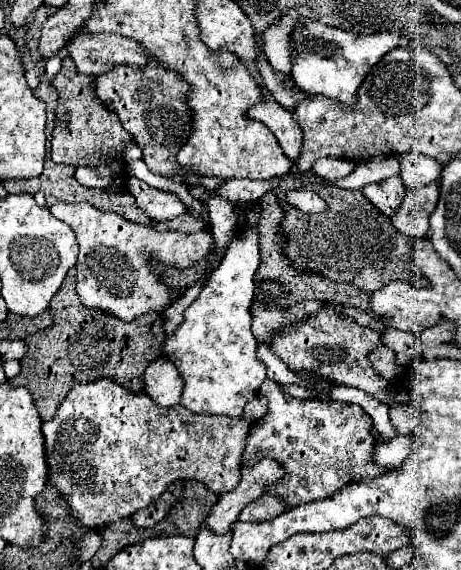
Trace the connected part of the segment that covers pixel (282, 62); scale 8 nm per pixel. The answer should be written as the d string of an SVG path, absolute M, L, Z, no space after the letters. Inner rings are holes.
M290 16L278 18L270 28L266 28L260 36L262 50L274 68L274 72L288 76L290 74L290 32L294 30L296 20Z

